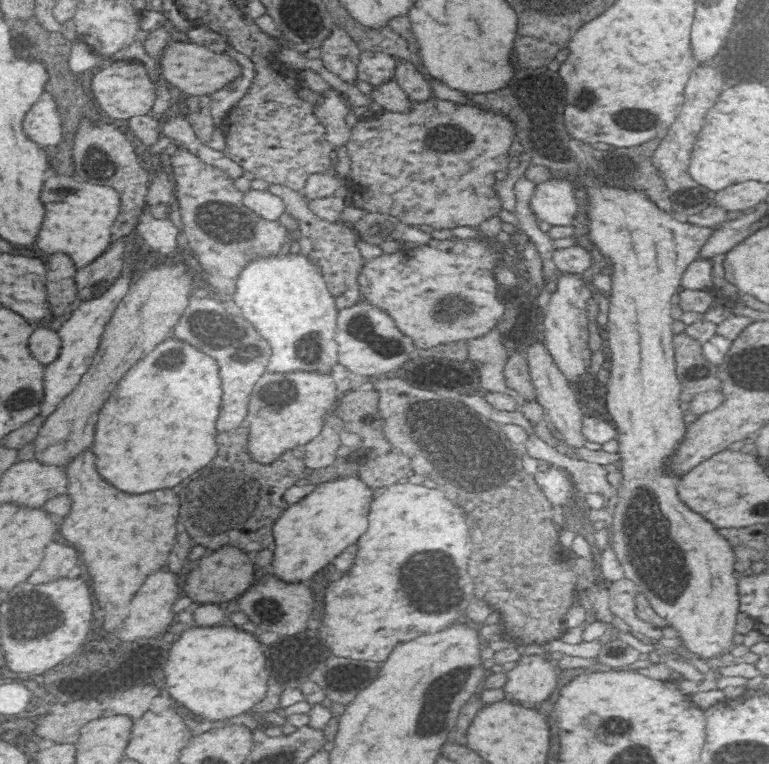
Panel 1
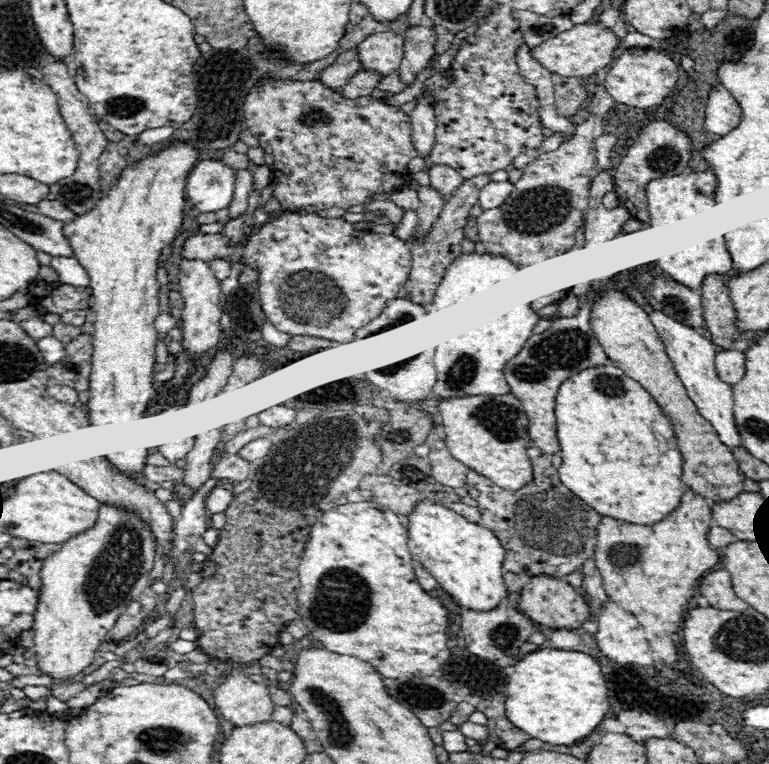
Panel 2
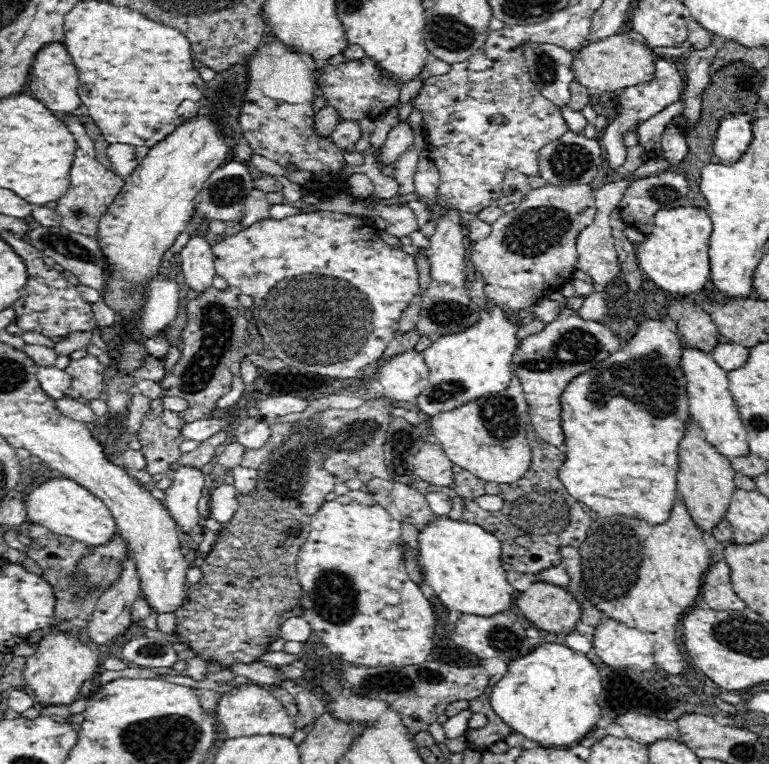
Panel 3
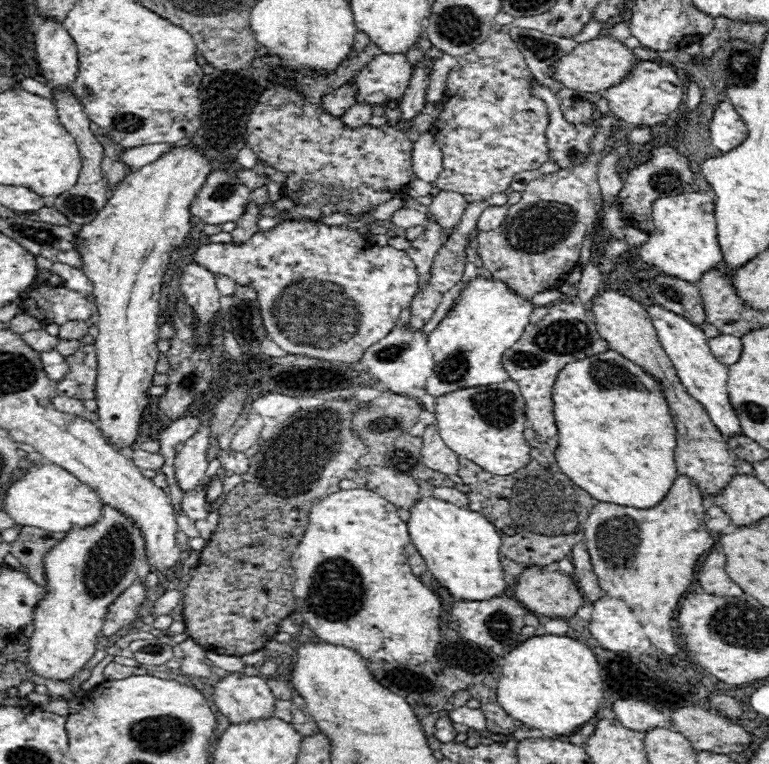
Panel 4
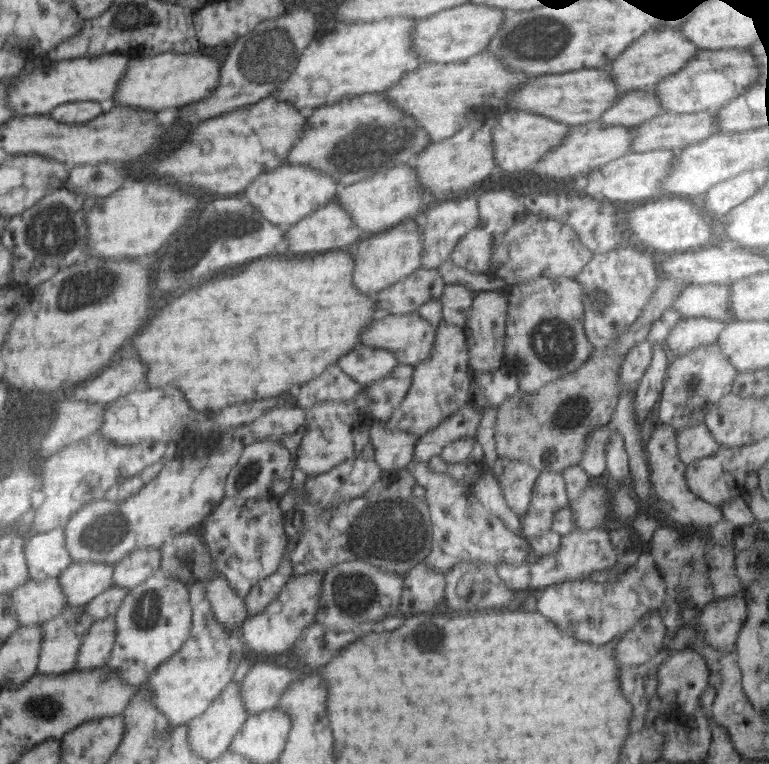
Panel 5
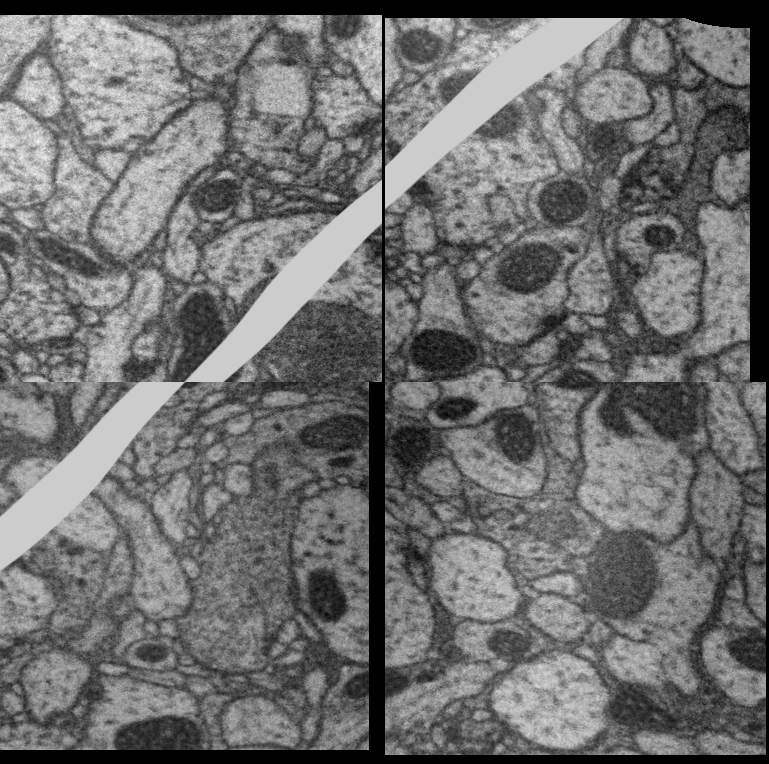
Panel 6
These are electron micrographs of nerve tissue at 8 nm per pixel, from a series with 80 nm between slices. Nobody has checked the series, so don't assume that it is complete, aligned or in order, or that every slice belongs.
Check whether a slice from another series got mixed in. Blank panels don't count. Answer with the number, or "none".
5

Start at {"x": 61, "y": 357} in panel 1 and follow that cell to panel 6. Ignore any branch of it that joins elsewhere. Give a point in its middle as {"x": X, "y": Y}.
{"x": 733, "y": 440}

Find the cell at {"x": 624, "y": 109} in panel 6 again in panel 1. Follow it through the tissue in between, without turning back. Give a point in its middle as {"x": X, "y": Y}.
{"x": 191, "y": 68}

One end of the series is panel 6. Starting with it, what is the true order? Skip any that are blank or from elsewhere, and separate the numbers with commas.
6, 3, 4, 2, 1

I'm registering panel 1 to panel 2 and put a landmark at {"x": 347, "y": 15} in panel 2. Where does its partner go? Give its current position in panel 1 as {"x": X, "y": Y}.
{"x": 415, "y": 37}

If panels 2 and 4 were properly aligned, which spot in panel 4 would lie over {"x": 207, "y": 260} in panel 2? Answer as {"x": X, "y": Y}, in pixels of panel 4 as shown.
{"x": 210, "y": 270}

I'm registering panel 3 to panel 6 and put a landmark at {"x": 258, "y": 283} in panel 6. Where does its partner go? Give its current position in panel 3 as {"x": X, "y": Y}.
{"x": 274, "y": 282}

